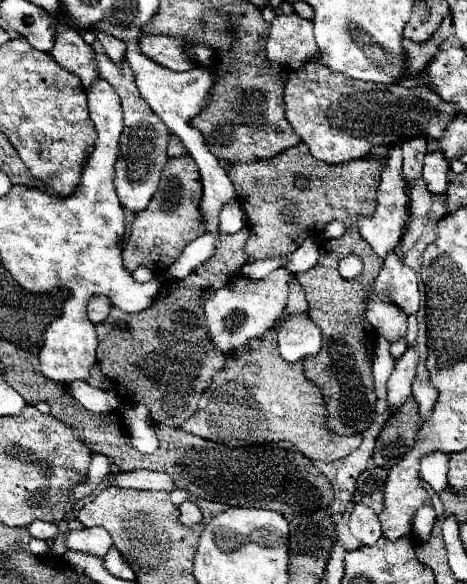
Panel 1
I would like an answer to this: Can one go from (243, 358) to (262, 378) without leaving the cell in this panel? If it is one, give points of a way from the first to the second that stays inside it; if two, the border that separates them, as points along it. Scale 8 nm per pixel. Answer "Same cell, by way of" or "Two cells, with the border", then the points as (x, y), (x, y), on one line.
Same cell, by way of (266, 365)

